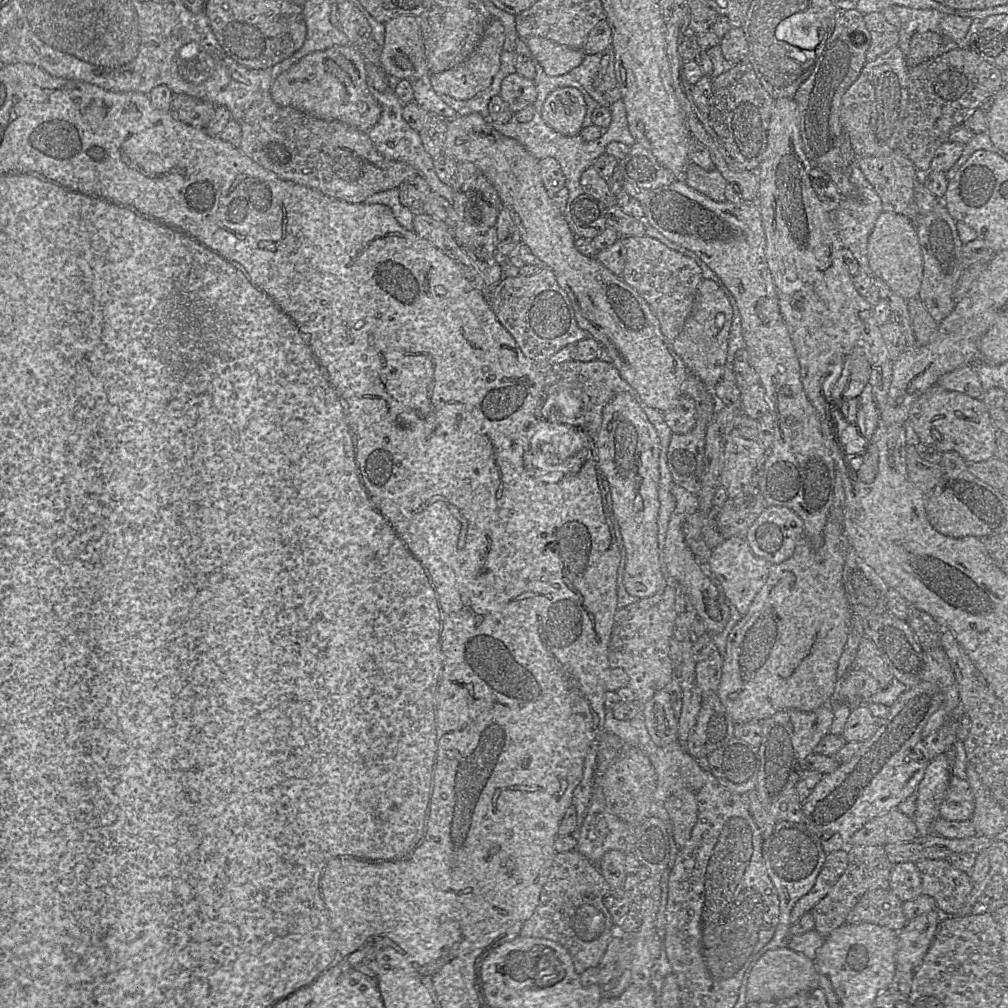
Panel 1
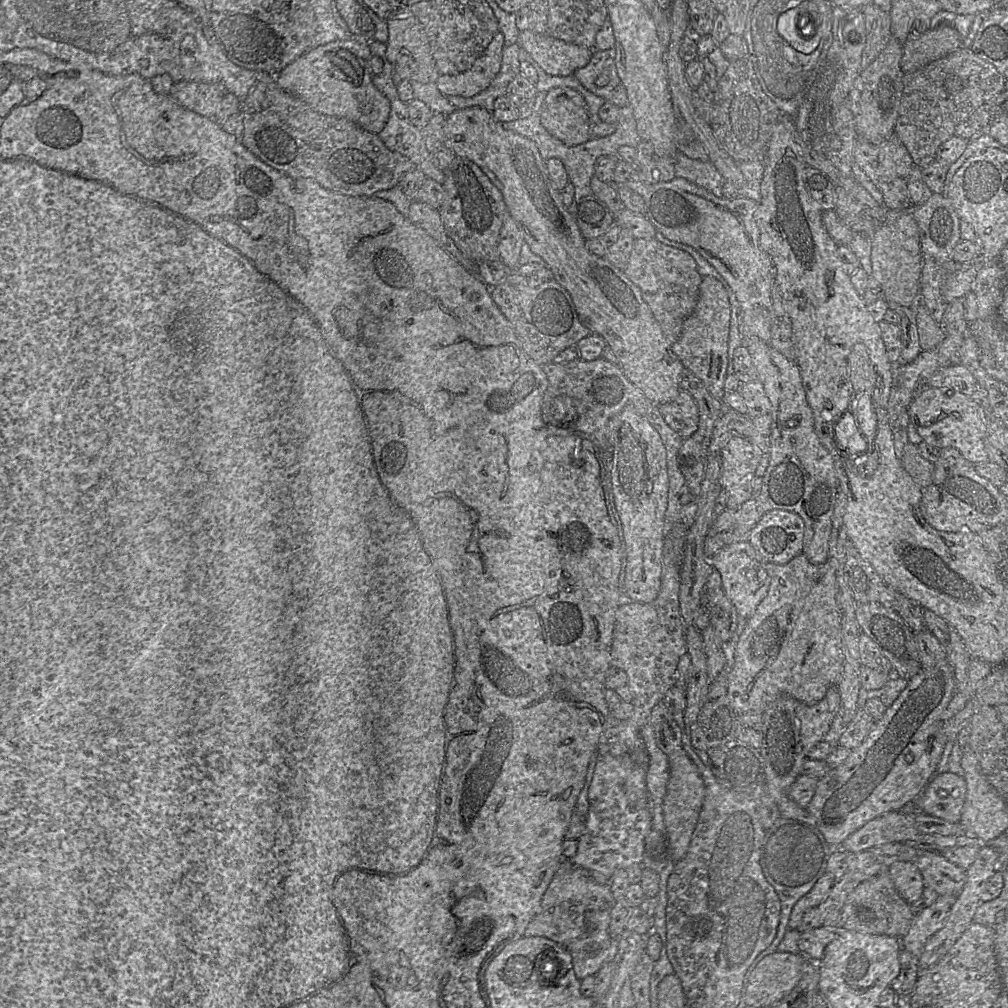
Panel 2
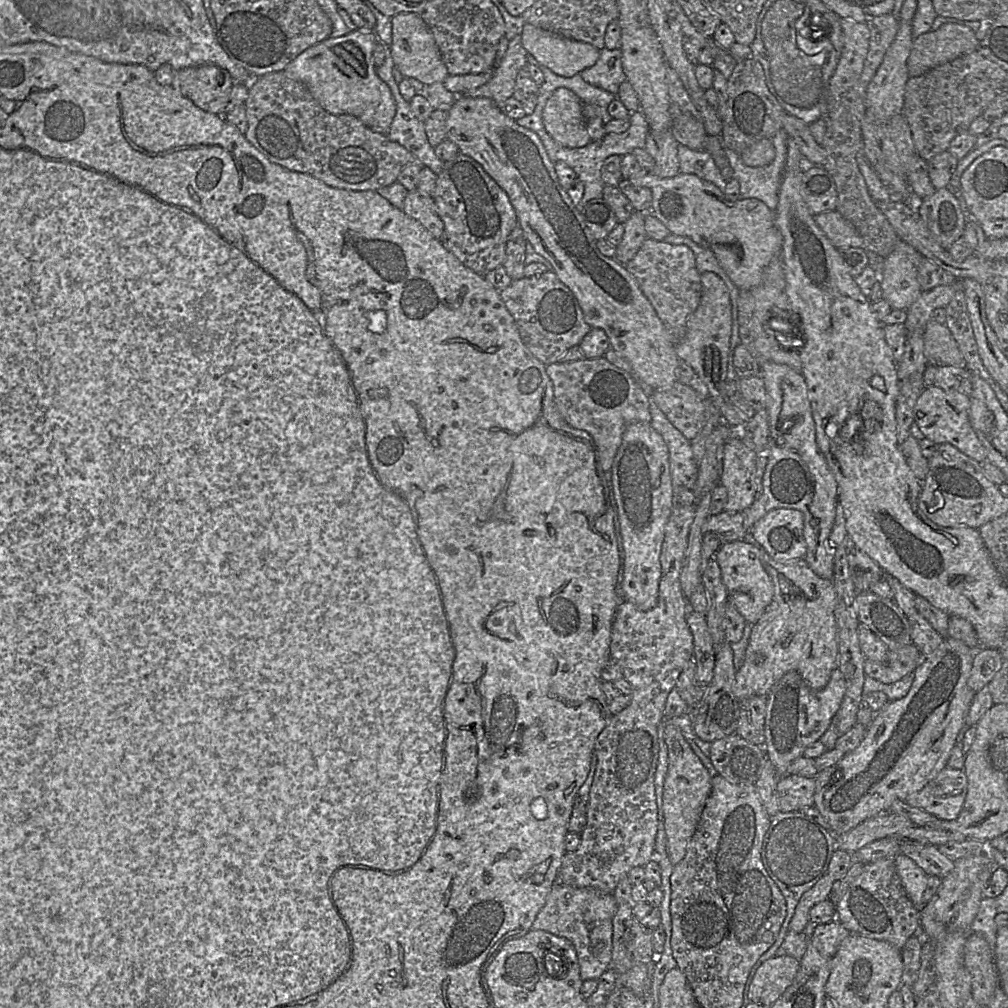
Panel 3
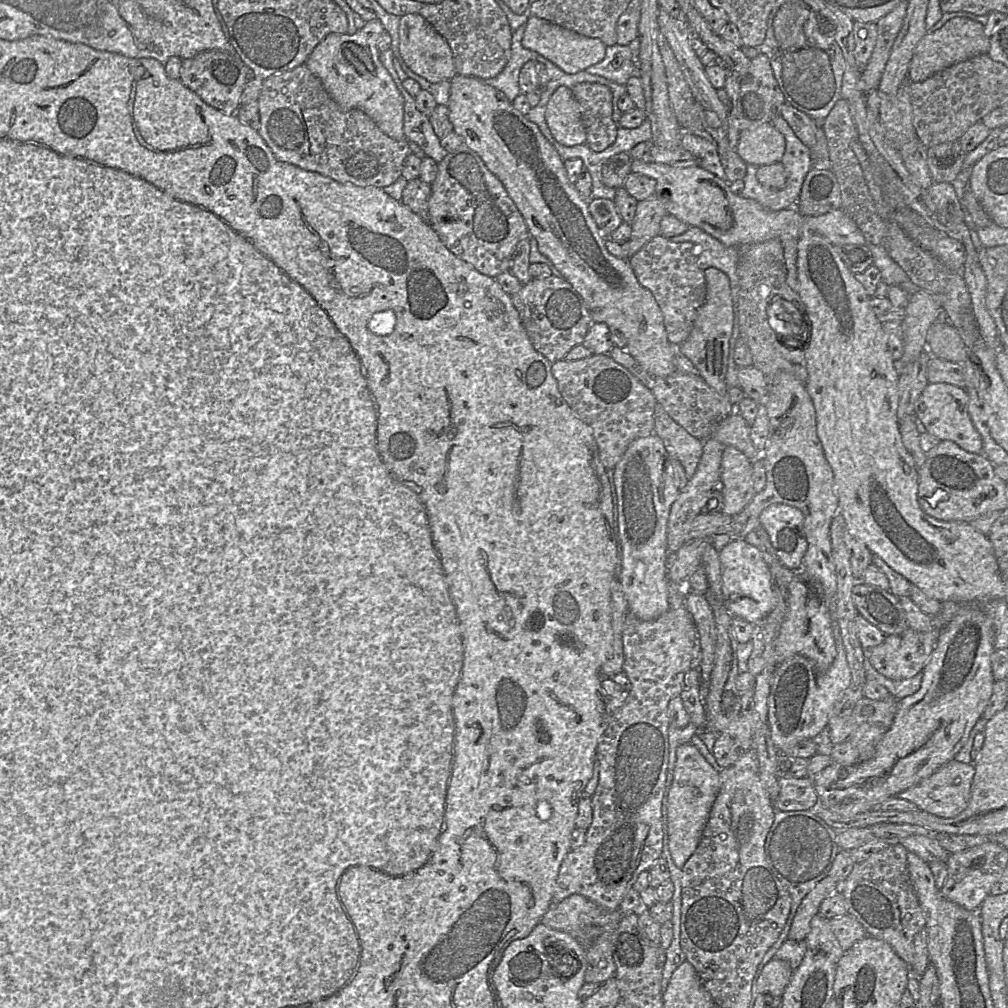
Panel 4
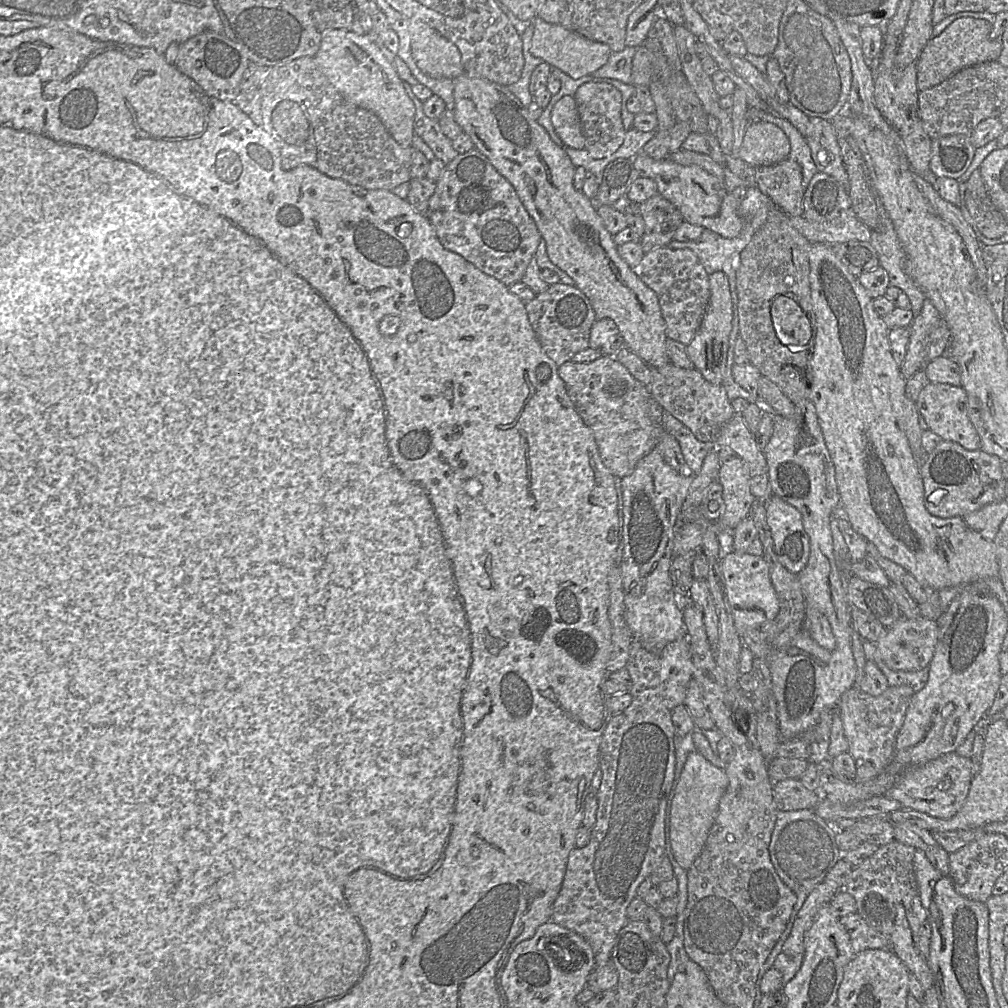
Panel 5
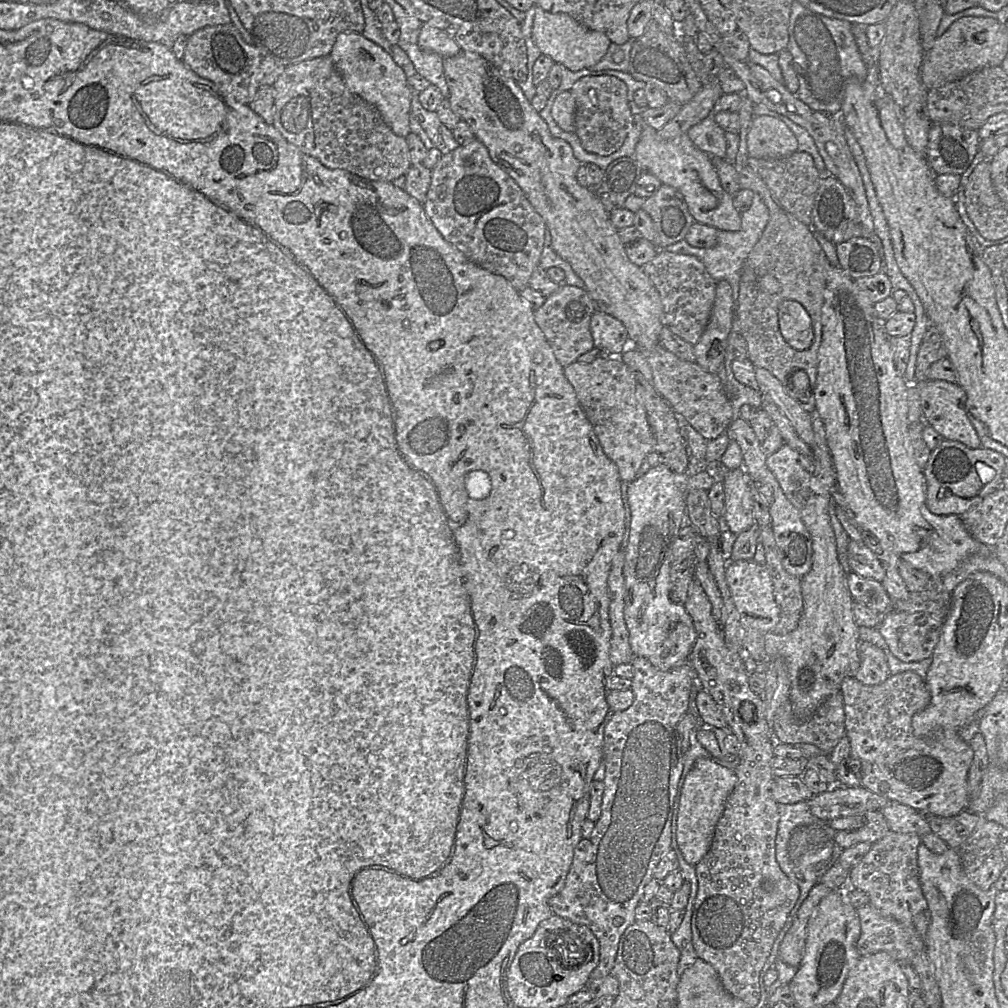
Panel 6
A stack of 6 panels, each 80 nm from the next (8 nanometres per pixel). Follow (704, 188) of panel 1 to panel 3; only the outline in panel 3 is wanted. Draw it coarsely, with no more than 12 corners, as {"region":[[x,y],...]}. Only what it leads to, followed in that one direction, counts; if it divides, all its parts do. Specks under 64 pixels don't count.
{"region":[[678,145],[679,172],[694,174],[721,191],[726,185],[705,149]]}

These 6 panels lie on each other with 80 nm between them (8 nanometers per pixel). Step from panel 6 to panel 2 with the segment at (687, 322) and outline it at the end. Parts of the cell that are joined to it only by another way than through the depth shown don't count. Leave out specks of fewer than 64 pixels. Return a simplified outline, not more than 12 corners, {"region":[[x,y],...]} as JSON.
{"region":[[635,239],[625,275],[673,345],[696,308],[692,256]]}

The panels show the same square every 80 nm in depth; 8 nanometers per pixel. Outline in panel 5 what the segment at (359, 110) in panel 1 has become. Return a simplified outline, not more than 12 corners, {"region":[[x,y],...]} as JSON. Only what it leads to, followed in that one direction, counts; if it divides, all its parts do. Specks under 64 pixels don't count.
{"region":[[370,31],[323,36],[315,59],[346,101],[410,143],[414,105]]}

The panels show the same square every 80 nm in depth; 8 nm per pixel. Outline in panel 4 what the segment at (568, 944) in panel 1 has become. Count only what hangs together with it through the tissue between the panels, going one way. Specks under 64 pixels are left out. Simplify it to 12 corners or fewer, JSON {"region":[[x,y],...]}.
{"region":[[573,894],[540,923],[586,952],[585,982],[615,974],[613,933],[622,915]]}

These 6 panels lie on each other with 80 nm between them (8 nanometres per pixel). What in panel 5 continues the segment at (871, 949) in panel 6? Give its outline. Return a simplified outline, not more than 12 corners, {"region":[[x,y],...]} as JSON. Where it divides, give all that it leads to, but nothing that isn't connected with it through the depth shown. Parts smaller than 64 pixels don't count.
{"region":[[857,912],[840,917],[855,954],[891,949],[888,938]]}

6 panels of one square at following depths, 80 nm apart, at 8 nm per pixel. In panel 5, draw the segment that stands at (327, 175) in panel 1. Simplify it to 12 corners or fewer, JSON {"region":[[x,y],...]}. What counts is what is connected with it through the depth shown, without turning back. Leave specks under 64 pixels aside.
{"region":[[315,57],[273,68],[262,128],[283,168],[390,191],[410,143]]}

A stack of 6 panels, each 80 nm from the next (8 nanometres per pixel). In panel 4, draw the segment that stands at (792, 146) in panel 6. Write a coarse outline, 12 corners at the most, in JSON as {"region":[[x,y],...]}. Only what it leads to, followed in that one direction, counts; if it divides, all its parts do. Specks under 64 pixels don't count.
{"region":[[765,123],[742,131],[735,152],[747,165],[781,162],[785,137]]}

